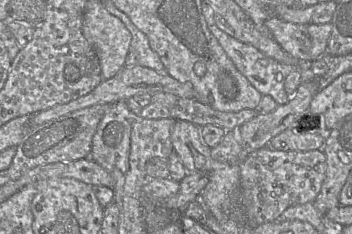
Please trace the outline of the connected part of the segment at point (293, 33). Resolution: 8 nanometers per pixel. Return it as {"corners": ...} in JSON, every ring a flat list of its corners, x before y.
{"corners":[[270,17,265,21,271,36,289,54,301,62,311,62,327,53,331,23,296,24]]}

